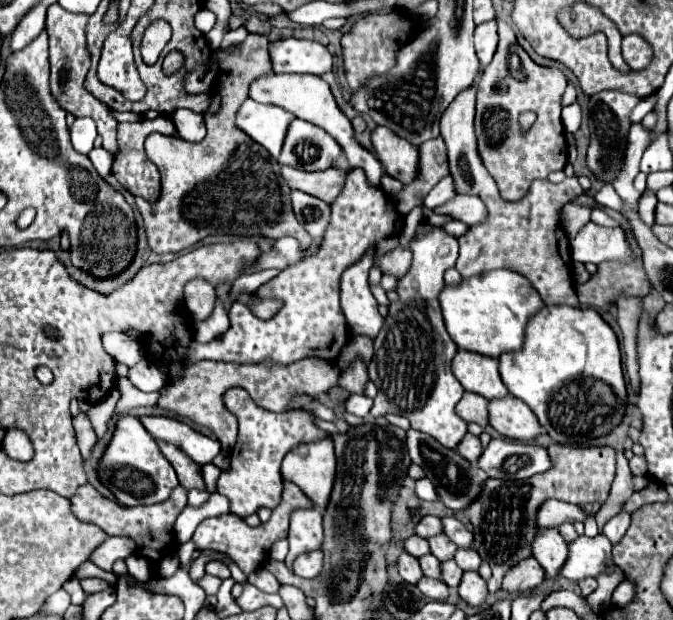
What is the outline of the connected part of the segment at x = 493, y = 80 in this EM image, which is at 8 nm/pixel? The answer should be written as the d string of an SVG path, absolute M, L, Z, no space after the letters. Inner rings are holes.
M498 17L496 23L500 41L492 63L484 67L478 83L474 127L478 153L484 167L496 181L500 195L506 201L518 201L526 195L532 181L546 179L552 171L560 171L568 163L568 143L560 121L560 101L566 89L566 79L556 67L536 65L518 45L508 23ZM522 111L536 113L536 123L526 135L518 133L518 115Z

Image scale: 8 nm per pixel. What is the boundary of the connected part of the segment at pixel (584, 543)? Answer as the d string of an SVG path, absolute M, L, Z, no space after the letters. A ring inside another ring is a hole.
M582 535L574 543L568 543L568 559L562 565L560 575L572 581L580 581L584 577L598 577L604 571L604 565L612 565L610 541L604 535L594 539Z

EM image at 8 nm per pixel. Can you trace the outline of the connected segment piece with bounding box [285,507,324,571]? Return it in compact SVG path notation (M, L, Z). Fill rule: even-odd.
M298 509L290 515L287 539L290 541L290 553L285 558L286 566L292 571L292 561L304 551L320 549L322 545L322 513L312 509Z

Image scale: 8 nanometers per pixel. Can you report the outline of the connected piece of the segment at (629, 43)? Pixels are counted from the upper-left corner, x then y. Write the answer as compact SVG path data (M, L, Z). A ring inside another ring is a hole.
M630 35L630 37L624 37L622 41L622 55L624 55L624 61L632 67L632 69L642 69L650 63L650 45L646 45L646 41L642 41L642 37L638 35Z

